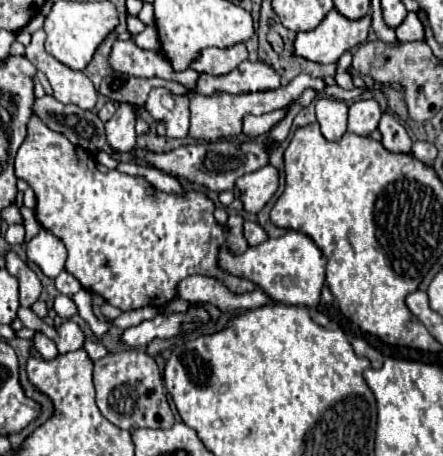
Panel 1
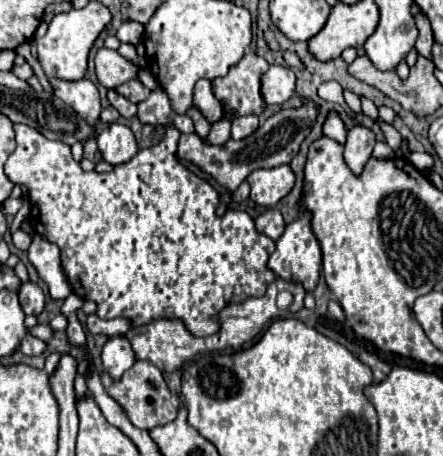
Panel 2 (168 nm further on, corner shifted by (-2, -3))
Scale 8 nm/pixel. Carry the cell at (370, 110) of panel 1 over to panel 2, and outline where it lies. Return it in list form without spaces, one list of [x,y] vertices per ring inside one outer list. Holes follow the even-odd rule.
[[[354,124],[348,130],[344,160],[352,168],[354,174],[362,172],[364,164],[368,162],[368,158],[372,154],[374,144],[376,144],[376,134],[370,128],[366,128],[364,124]]]

